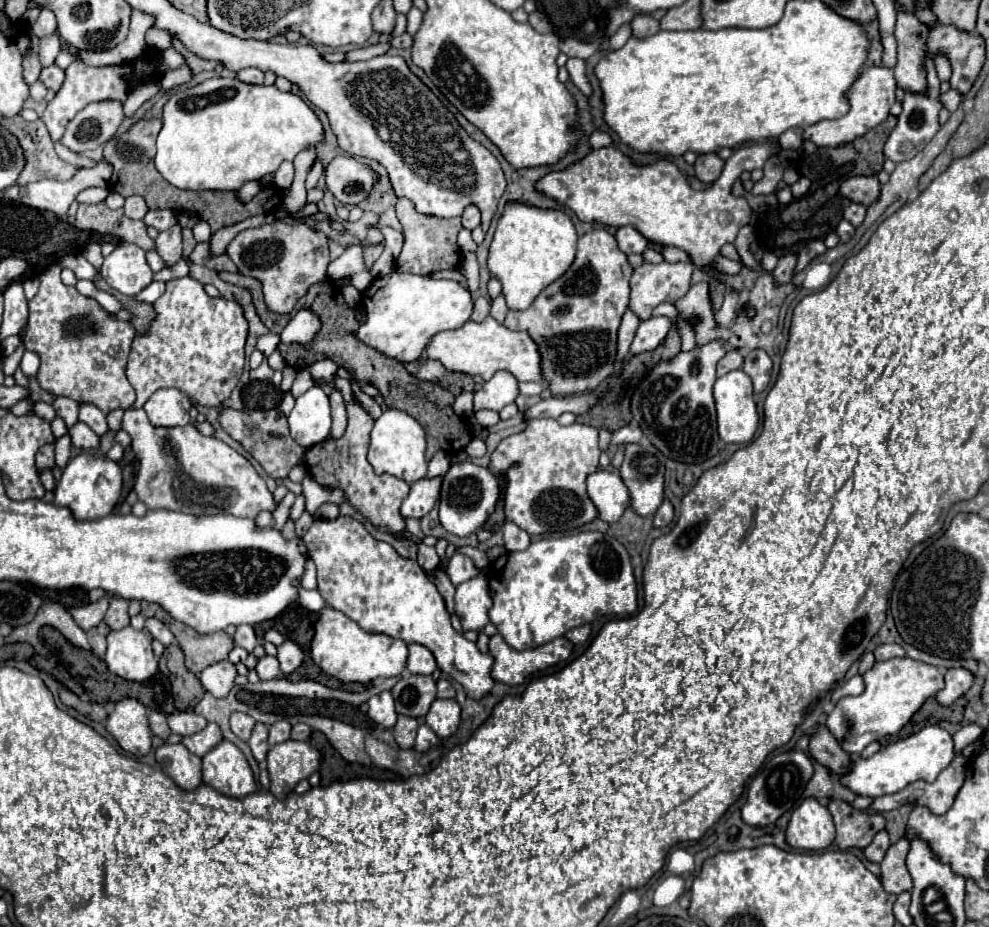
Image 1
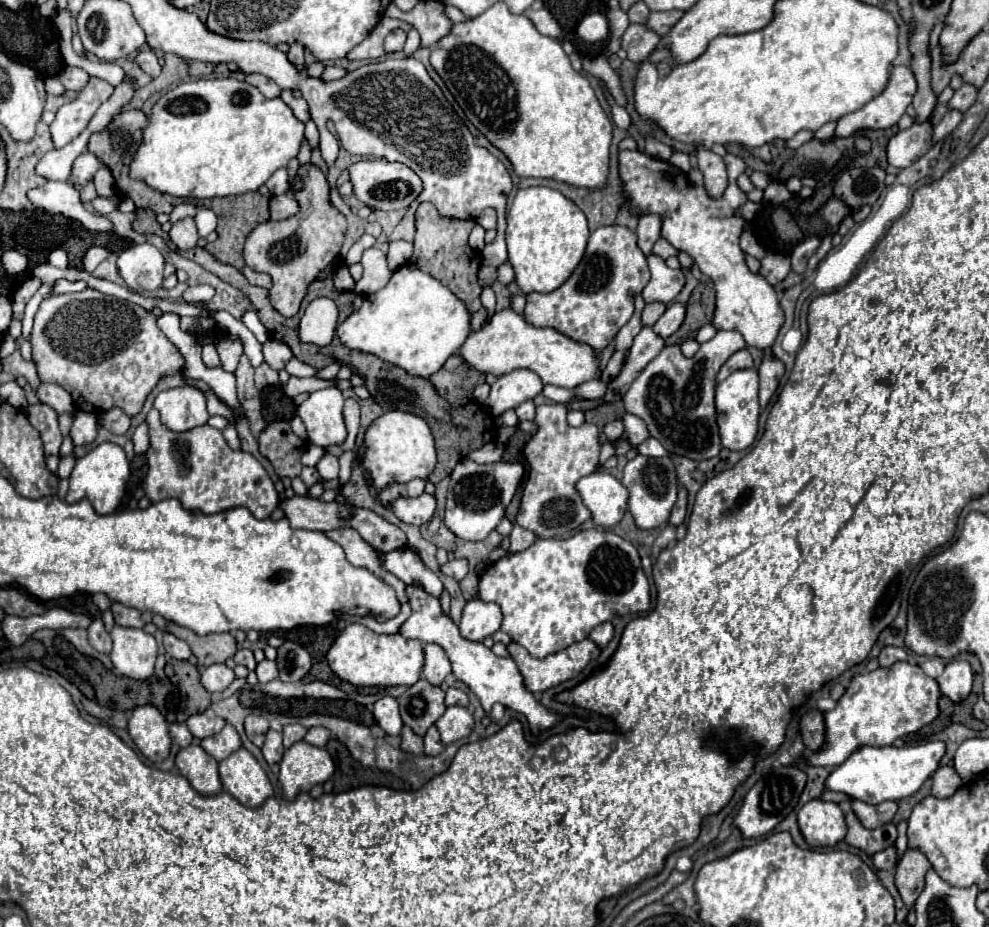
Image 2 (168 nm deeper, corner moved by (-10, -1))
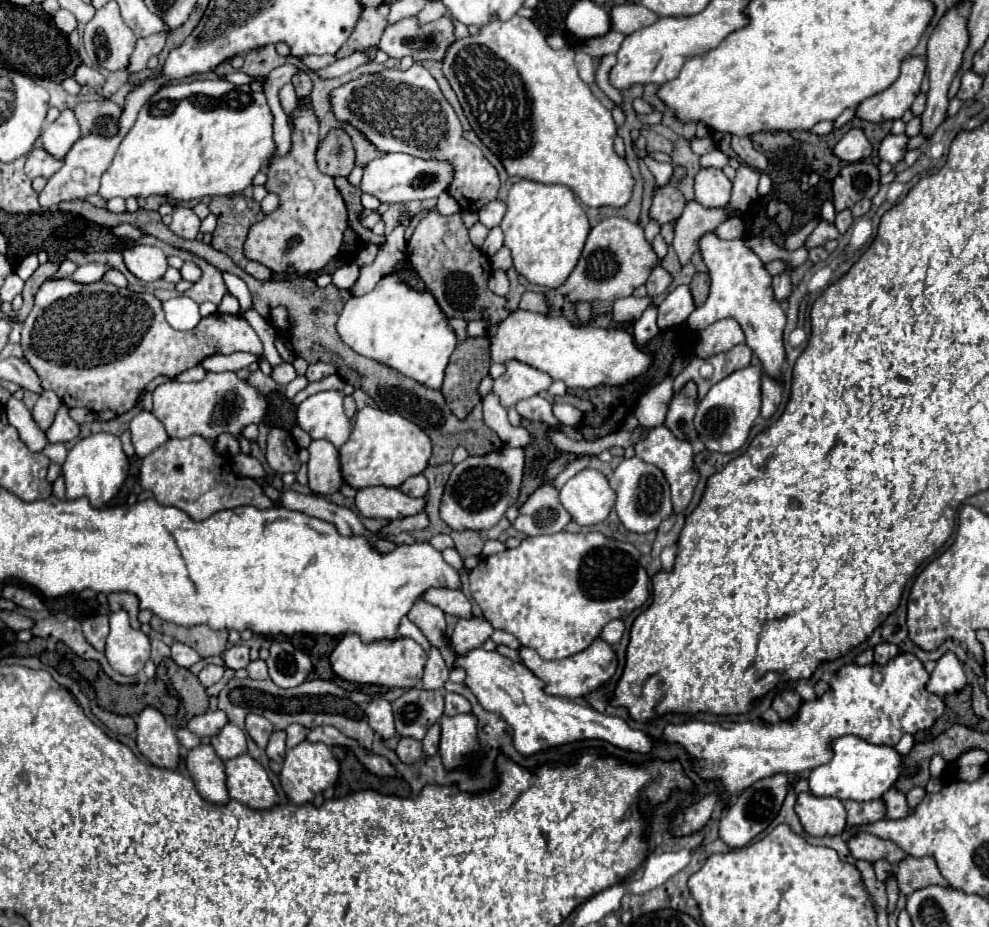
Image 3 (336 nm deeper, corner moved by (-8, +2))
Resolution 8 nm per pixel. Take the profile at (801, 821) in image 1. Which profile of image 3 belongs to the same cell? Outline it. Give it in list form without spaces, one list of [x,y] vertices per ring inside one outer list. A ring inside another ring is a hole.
[[[798,793],[796,813],[808,835],[840,835],[846,827],[844,803],[836,797],[814,797],[810,793]]]

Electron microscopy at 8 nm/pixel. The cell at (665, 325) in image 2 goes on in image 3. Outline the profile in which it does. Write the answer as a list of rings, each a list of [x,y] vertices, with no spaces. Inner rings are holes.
[[[680,285],[676,287],[658,307],[658,327],[660,329],[670,329],[688,319],[688,315],[696,309],[690,287]]]

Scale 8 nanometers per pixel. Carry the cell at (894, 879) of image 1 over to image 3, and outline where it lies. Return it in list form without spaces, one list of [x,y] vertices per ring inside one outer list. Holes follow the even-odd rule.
[[[906,857],[896,867],[896,881],[900,893],[904,895],[910,895],[928,885],[950,887],[932,857]]]

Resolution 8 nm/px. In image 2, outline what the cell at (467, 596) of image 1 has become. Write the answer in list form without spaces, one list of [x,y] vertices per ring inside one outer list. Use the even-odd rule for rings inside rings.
[[[474,594],[464,606],[460,634],[466,640],[482,642],[486,636],[492,636],[496,630],[500,630],[500,622],[502,622],[502,612],[498,604],[484,602],[480,600],[478,594]]]

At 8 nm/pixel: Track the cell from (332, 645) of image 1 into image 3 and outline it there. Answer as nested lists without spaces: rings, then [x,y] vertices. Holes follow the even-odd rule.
[[[354,633],[342,637],[336,649],[330,655],[332,669],[338,677],[360,683],[360,685],[382,685],[382,687],[404,687],[412,689],[422,681],[424,665],[426,665],[426,651],[414,639],[396,639],[396,641],[374,641],[372,645],[360,641]]]

